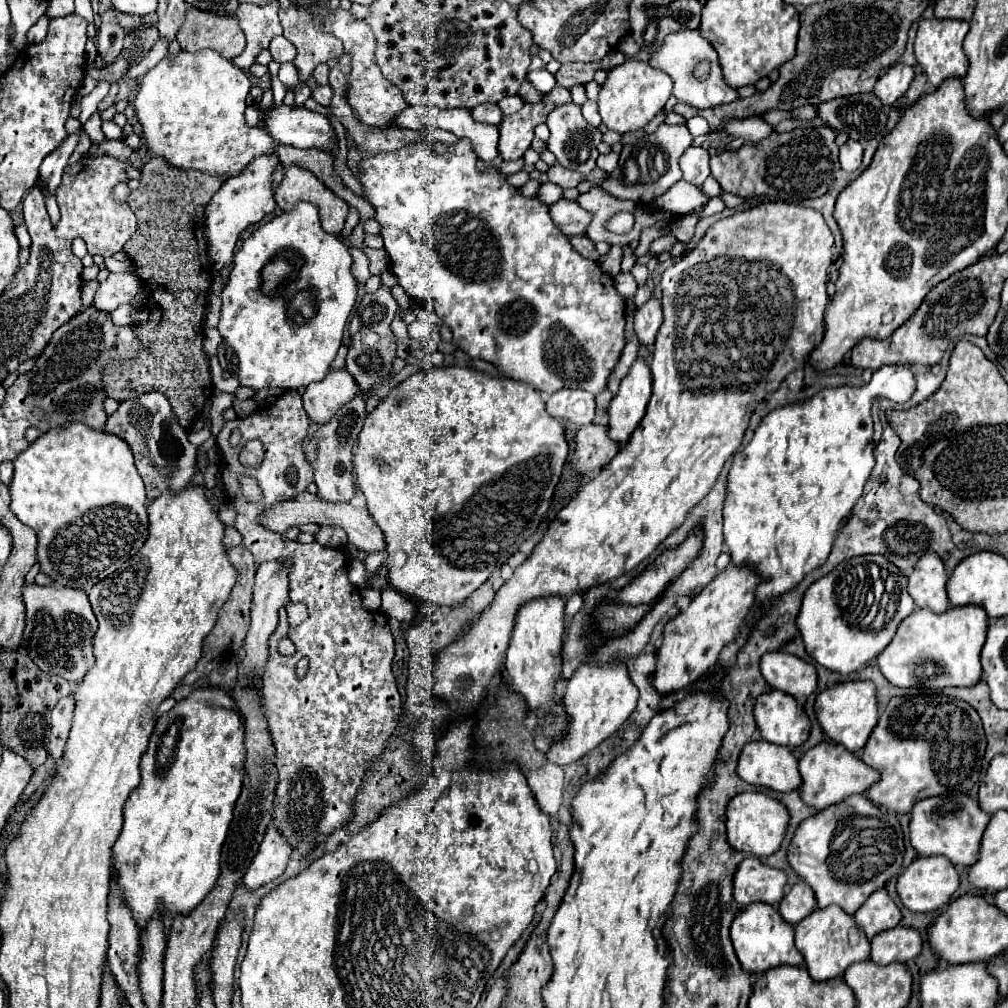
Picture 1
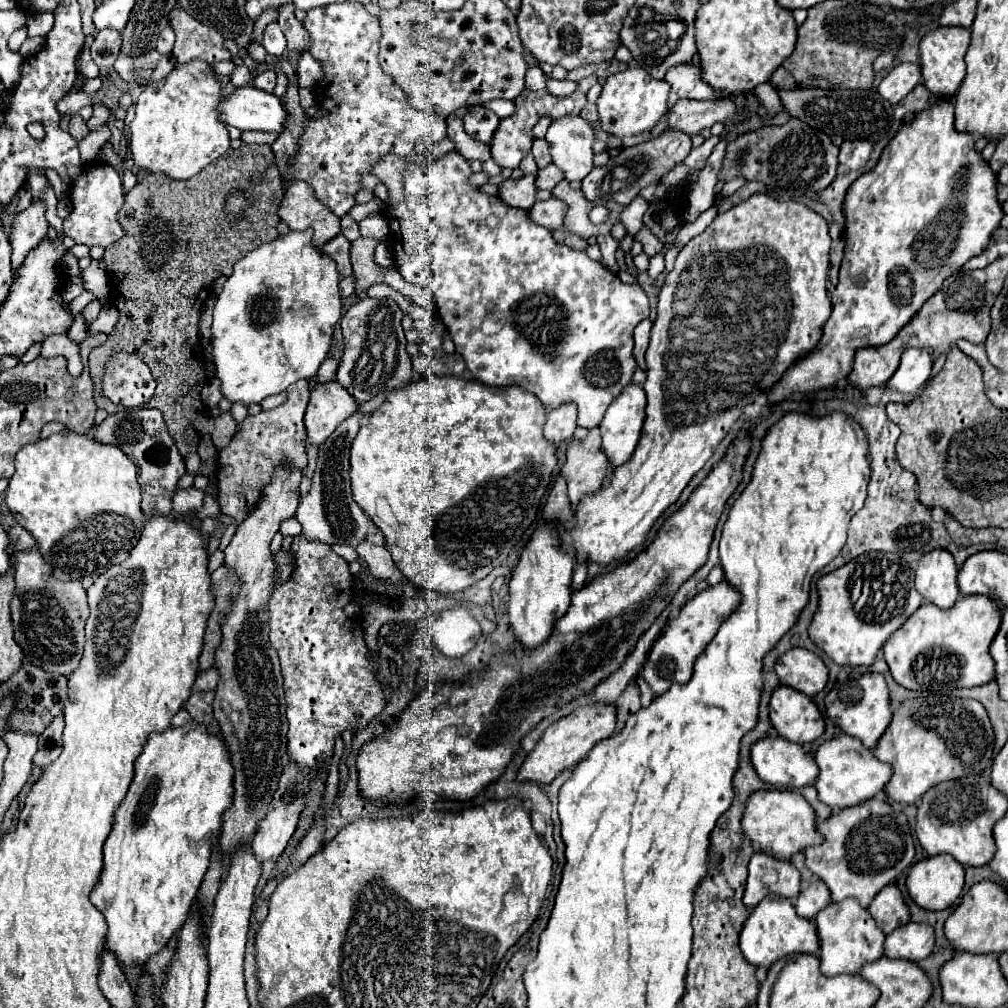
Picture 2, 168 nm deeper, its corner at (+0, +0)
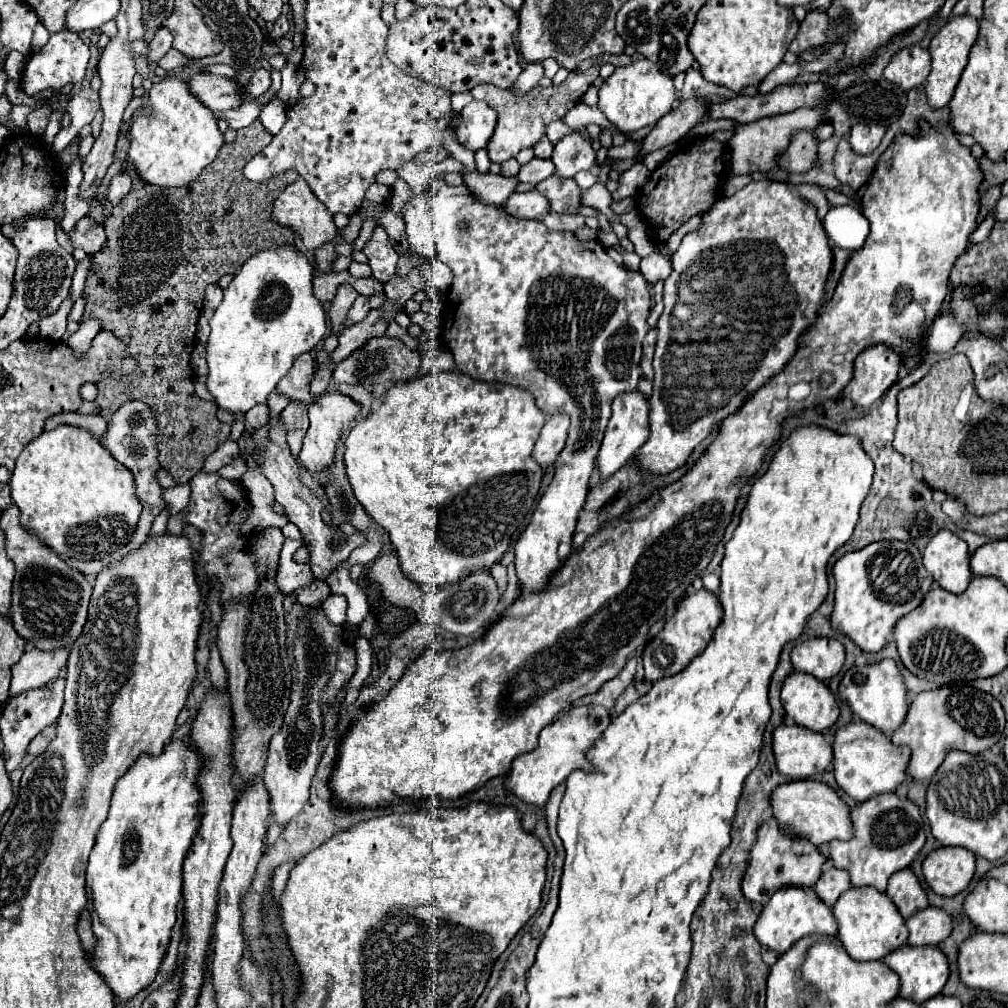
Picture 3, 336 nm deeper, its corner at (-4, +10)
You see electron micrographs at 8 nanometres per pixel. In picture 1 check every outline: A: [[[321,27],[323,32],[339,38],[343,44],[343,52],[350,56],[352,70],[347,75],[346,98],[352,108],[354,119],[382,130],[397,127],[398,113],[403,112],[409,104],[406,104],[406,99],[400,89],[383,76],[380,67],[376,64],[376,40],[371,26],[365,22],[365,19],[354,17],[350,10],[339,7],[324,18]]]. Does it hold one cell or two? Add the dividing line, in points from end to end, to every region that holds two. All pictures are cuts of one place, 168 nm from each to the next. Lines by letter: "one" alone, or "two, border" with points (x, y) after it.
A: one

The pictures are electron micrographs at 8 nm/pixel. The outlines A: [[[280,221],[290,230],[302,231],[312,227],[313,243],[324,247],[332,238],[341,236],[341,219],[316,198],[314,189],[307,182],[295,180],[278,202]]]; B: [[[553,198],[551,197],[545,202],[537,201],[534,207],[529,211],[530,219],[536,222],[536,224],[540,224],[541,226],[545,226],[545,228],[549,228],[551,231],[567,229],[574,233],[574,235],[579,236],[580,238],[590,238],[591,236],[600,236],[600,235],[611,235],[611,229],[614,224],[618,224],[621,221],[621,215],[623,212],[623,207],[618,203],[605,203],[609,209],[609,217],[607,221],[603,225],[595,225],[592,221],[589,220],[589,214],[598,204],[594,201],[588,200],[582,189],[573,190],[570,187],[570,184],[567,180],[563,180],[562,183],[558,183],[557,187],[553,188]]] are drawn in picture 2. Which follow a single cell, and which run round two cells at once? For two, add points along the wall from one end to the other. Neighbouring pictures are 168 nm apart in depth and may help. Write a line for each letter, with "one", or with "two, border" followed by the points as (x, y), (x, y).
A: one
B: two, border (554, 197), (561, 199), (567, 206), (563, 220), (565, 228)

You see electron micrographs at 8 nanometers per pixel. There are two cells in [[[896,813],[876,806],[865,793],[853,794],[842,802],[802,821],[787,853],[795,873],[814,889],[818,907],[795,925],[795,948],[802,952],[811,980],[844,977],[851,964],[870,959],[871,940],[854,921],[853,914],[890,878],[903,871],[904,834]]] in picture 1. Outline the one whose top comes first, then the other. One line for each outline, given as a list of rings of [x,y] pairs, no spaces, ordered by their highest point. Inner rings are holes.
[[[861,793],[848,796],[798,825],[789,844],[788,862],[814,889],[819,908],[836,905],[853,915],[873,892],[885,889],[890,878],[901,874],[905,839],[898,820],[896,813],[876,806]]]
[[[836,905],[816,907],[804,920],[795,925],[795,948],[802,952],[804,965],[811,980],[821,983],[823,980],[844,977],[851,964],[870,959],[871,940],[854,921],[853,915],[844,912]]]

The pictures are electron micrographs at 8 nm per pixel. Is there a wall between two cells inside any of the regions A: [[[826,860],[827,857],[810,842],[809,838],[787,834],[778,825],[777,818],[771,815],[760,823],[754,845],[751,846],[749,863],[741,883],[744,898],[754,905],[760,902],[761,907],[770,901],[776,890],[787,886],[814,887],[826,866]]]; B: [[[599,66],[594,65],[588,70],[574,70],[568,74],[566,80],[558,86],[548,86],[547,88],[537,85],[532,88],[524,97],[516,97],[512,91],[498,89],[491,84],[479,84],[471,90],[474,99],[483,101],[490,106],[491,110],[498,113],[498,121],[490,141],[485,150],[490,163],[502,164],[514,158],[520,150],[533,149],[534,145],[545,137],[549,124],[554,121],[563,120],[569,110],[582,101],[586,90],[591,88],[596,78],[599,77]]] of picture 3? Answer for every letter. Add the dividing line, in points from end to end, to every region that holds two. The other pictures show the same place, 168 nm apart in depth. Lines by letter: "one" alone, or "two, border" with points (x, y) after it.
A: one
B: one

